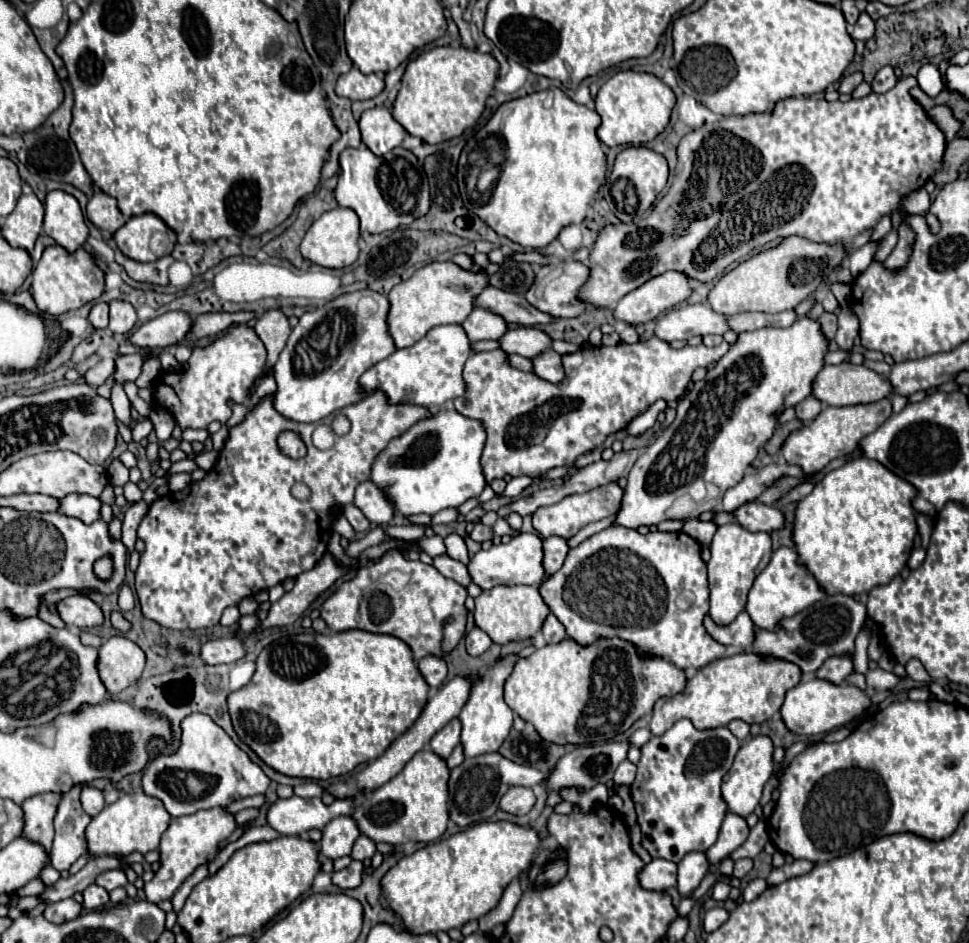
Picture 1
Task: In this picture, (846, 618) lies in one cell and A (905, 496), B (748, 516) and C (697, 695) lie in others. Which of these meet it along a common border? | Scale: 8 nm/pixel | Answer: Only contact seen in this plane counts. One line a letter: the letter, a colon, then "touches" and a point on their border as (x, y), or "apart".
A: touches (843, 594)
B: apart
C: touches (781, 658)

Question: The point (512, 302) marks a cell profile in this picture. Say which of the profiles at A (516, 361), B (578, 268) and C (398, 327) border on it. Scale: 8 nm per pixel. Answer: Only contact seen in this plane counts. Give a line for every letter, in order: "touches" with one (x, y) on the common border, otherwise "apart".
A: apart
B: touches (538, 308)
C: touches (479, 293)

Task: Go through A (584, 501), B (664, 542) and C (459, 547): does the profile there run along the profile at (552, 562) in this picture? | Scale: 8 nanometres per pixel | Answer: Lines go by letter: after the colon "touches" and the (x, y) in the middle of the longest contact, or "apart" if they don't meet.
A: touches (557, 536)
B: touches (560, 566)
C: apart

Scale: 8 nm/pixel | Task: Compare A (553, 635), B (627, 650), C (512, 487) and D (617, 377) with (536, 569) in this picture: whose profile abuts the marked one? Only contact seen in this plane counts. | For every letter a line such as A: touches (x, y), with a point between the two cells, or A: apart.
A: apart
B: apart
C: apart
D: apart

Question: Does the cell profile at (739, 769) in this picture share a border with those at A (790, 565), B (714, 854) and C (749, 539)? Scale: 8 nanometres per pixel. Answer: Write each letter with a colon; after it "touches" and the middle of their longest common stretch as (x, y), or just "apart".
A: apart
B: touches (736, 814)
C: apart

